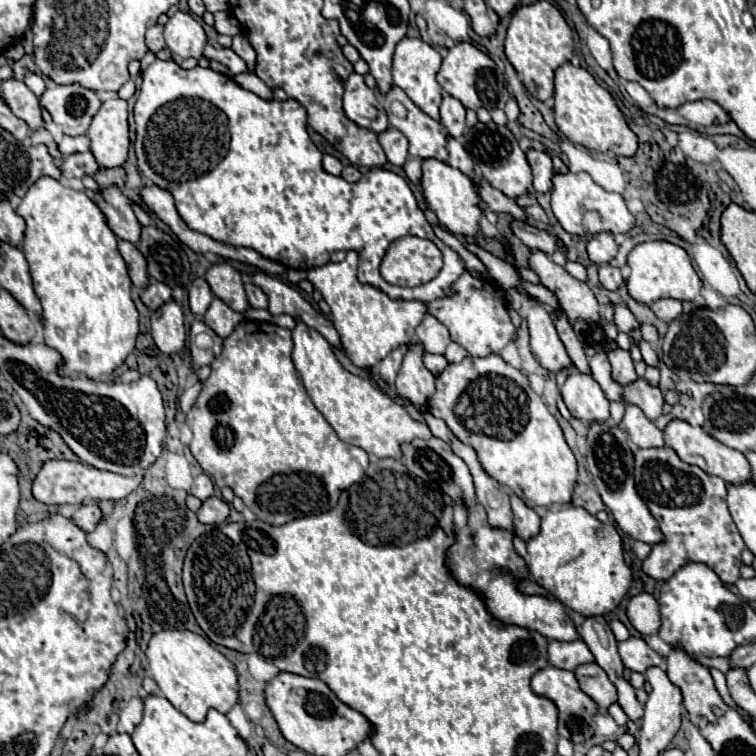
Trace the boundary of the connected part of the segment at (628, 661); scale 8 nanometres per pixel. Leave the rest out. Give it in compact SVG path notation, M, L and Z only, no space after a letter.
M629 637L625 641L619 641L617 643L617 651L619 651L619 657L621 657L623 667L627 667L629 671L645 673L647 667L653 667L653 665L661 665L663 663L663 657L659 653L655 653L639 637Z

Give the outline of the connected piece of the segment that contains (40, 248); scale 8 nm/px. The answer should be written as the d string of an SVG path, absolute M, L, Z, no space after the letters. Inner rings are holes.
M43 177L39 183L29 187L17 207L17 213L27 223L21 249L29 263L35 295L43 307L41 325L45 345L61 353L57 373L61 377L85 375L91 379L111 375L135 349L135 339L139 333L139 313L131 299L131 279L127 275L127 265L123 263L119 251L115 251L117 237L107 227L107 223L103 223L99 207L91 203L87 193L63 187L57 179L51 177Z

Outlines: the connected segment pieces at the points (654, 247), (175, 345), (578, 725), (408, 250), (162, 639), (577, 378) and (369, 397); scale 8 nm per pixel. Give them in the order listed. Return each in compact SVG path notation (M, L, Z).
M647 241L647 243L633 247L633 251L627 255L627 265L631 269L629 277L625 279L627 293L637 303L649 305L655 299L671 297L671 299L679 299L679 301L691 301L697 307L703 305L703 299L699 295L703 283L701 283L697 271L693 269L691 259L685 249L681 249L673 243L667 243L667 241Z
M175 301L163 303L151 313L151 335L161 353L181 353L185 347L183 311Z
M547 665L545 669L539 669L531 677L531 689L539 697L547 697L549 701L555 703L555 707L559 711L559 735L561 737L565 737L573 743L583 743L595 735L593 713L597 711L597 707L595 707L593 699L579 689L579 683L577 683L573 671L563 671L563 669L557 669L553 665Z
M407 237L391 243L381 263L381 275L391 285L415 287L431 281L441 265L443 261L435 243Z
M187 629L159 631L149 639L145 655L149 661L147 675L159 685L161 693L167 695L169 703L191 721L205 719L209 707L227 713L239 699L235 665L223 653L213 649L201 635Z
M579 371L571 373L561 387L561 397L569 413L579 421L595 423L609 419L609 401L591 375Z
M297 321L297 327L293 329L293 363L313 405L321 411L341 441L361 447L379 459L401 459L403 443L411 443L415 437L431 437L427 423L415 421L399 403L373 387L367 379L345 371L333 355L327 339L301 321Z

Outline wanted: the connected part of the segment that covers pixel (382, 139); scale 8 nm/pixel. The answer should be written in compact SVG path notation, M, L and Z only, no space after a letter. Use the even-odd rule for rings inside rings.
M389 127L387 131L383 131L383 135L379 135L379 143L387 155L387 161L391 161L393 165L405 165L407 161L407 139L403 139L401 131L395 131L393 127Z

